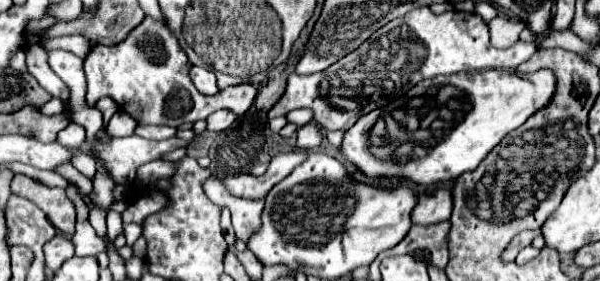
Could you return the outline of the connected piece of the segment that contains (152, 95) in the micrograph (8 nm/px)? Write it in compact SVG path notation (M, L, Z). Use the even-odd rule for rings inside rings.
M144 16L144 20L112 48L98 44L84 58L84 72L88 80L86 102L92 106L100 98L112 98L120 110L136 120L136 124L168 124L180 126L182 122L196 122L220 108L228 108L234 114L242 116L254 102L258 86L240 84L229 86L216 96L204 96L196 90L188 76L190 60L180 48L178 38L166 26L164 20Z

